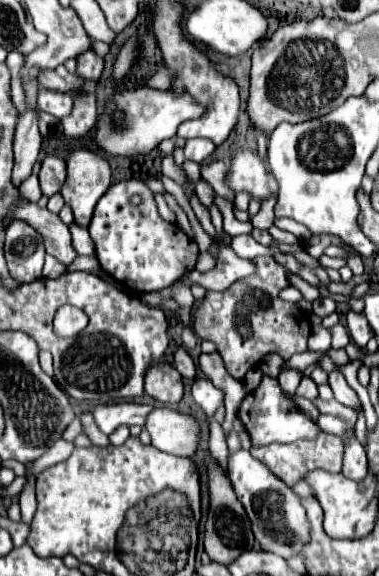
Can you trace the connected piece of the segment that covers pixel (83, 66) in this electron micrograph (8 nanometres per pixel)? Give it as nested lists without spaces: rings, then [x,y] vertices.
[[[85,52],[81,58],[77,58],[77,74],[79,78],[97,84],[101,80],[103,72],[103,58],[99,58],[95,52]]]

